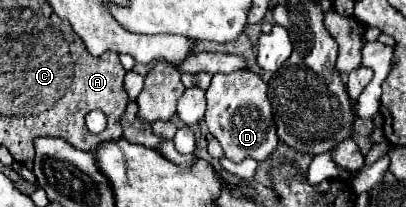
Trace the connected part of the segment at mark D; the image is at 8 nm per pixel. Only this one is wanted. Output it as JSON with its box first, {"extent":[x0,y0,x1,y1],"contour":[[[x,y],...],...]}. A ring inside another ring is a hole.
{"extent":[206,70,278,162],"contour":[[[240,70],[232,74],[214,74],[210,88],[206,90],[208,106],[206,106],[206,126],[214,138],[218,138],[224,154],[232,162],[242,162],[244,158],[252,158],[256,162],[264,162],[272,158],[278,148],[278,134],[272,118],[272,104],[268,98],[268,86],[250,70]]]}

